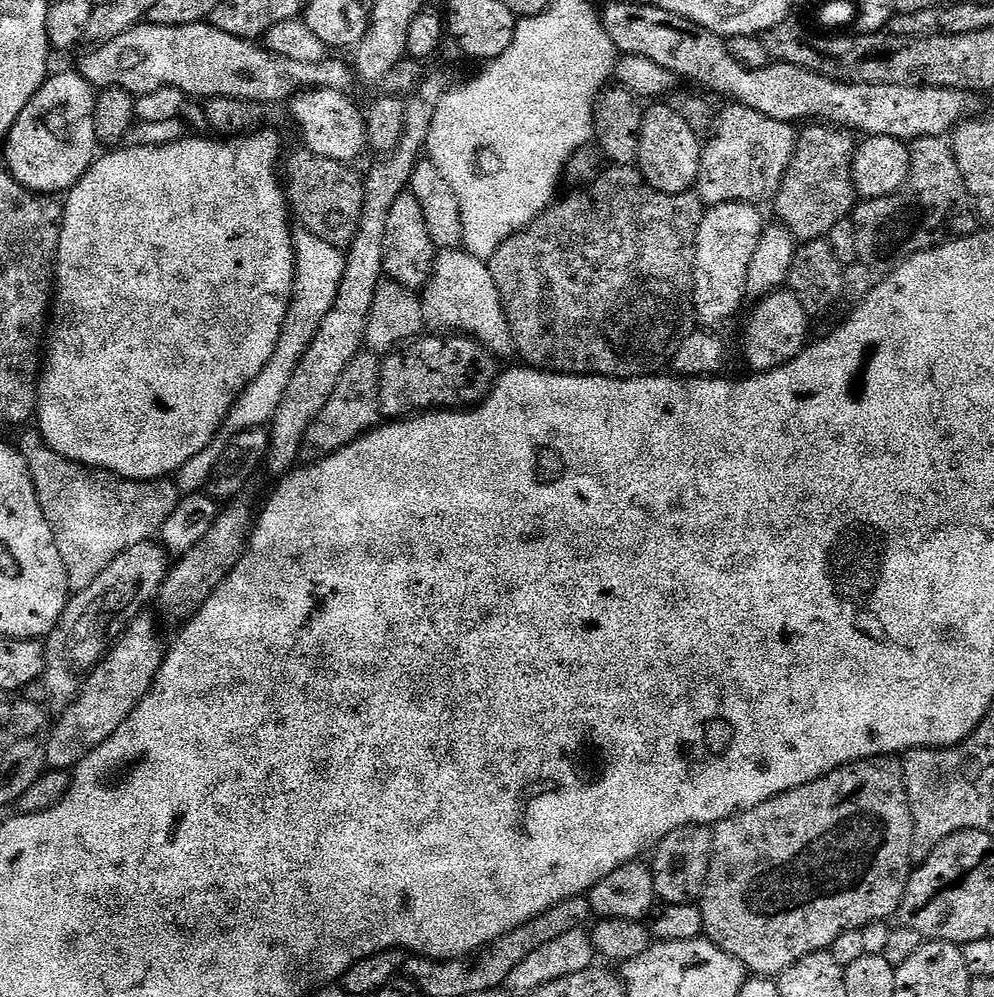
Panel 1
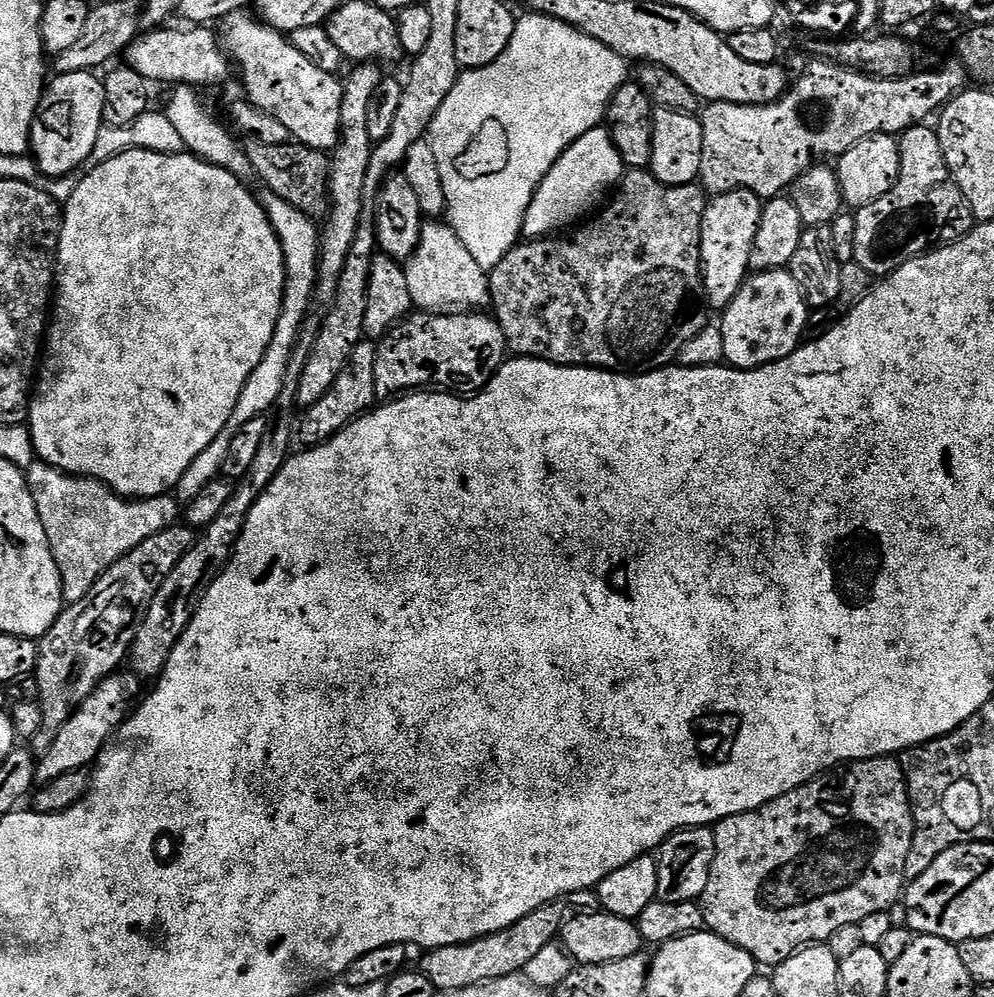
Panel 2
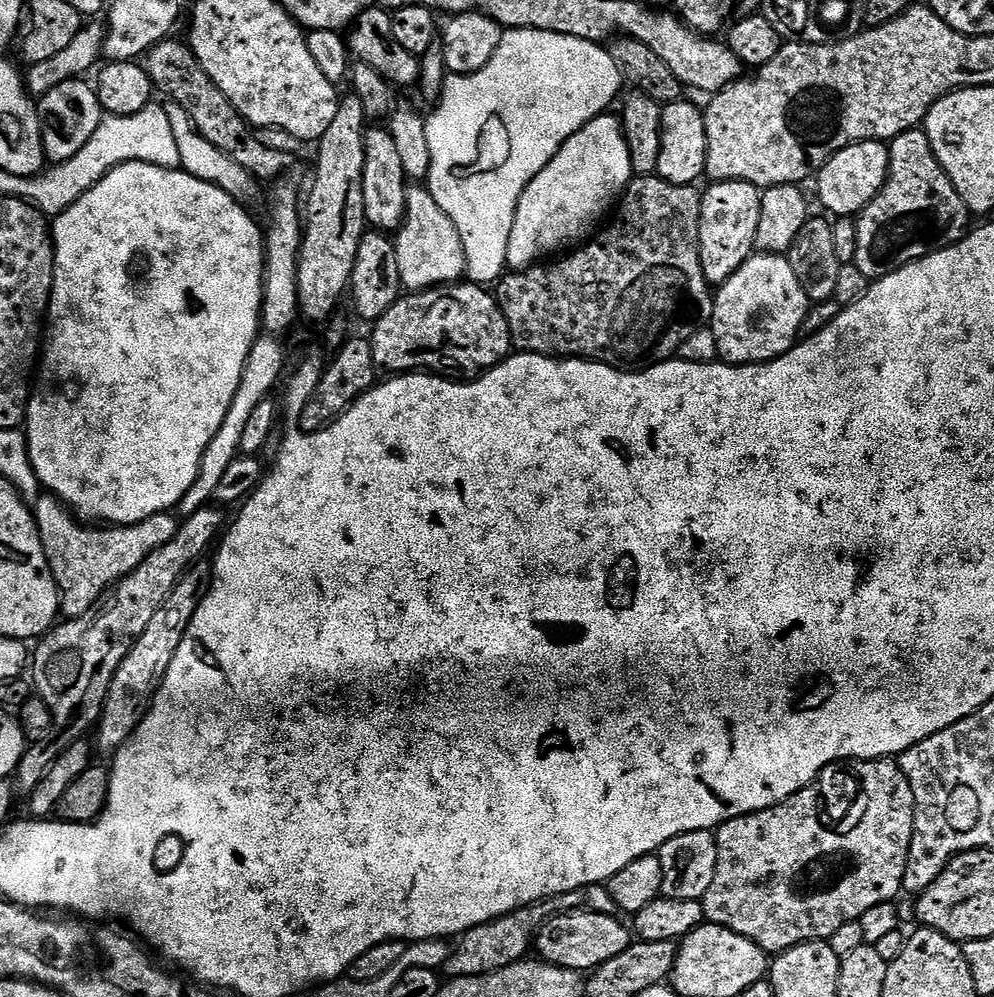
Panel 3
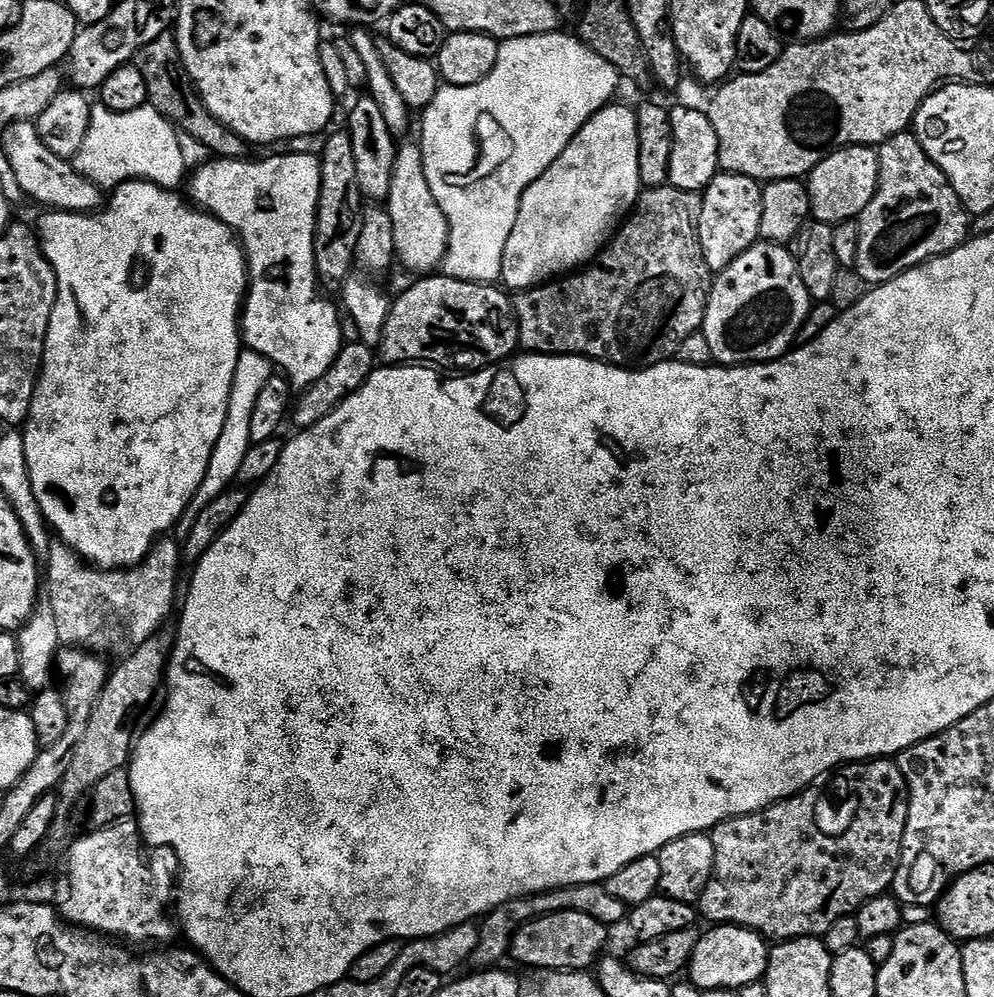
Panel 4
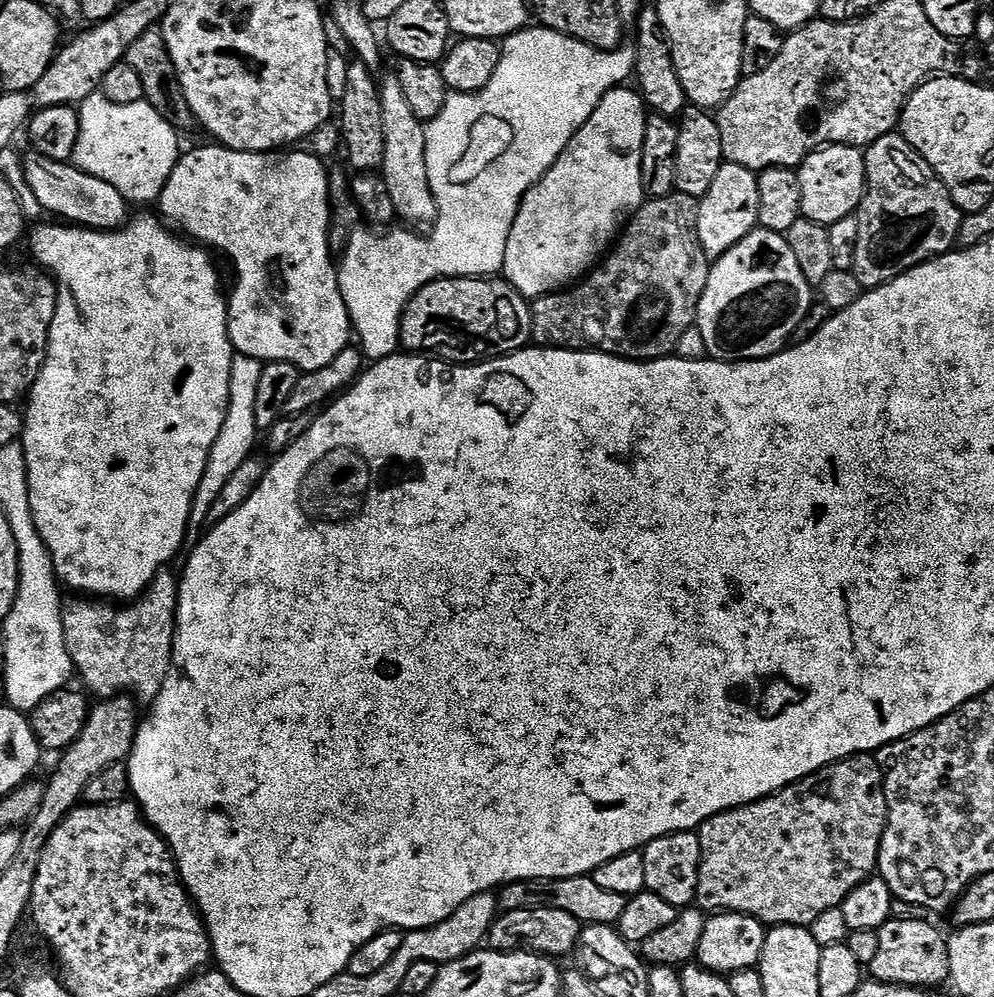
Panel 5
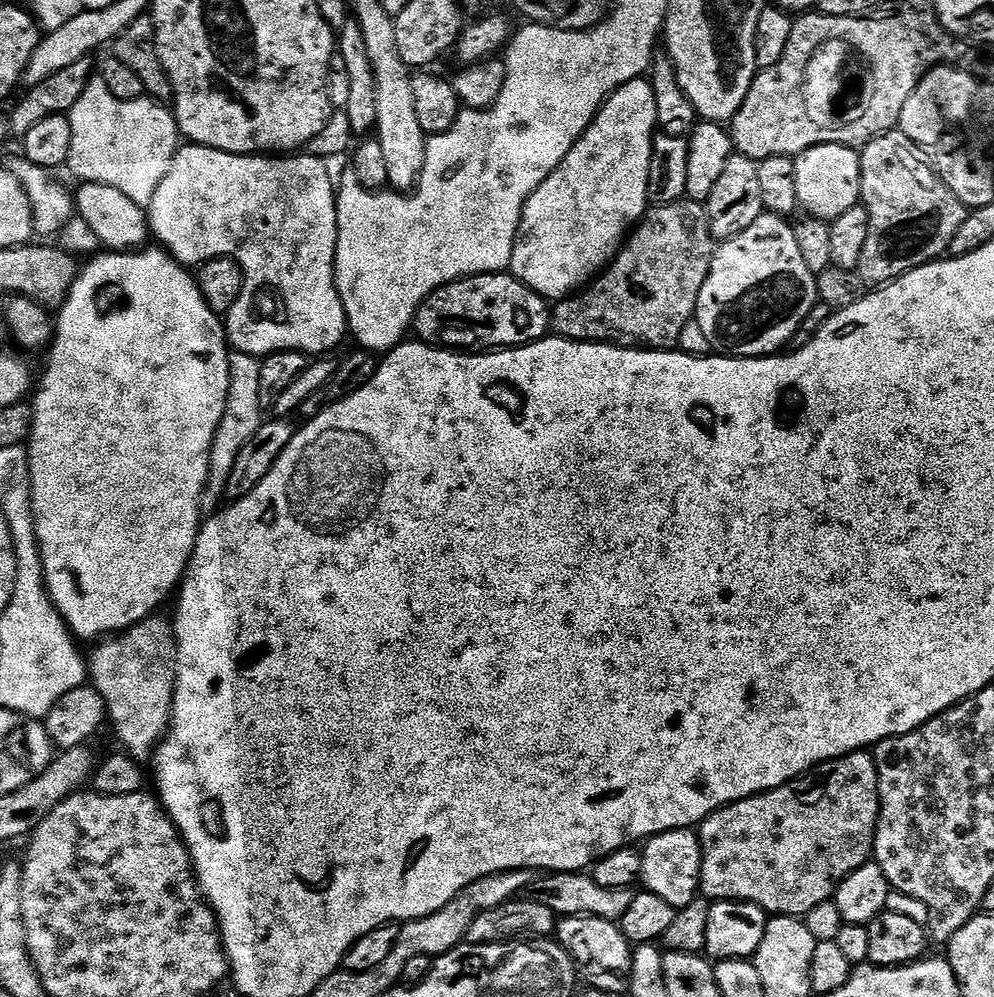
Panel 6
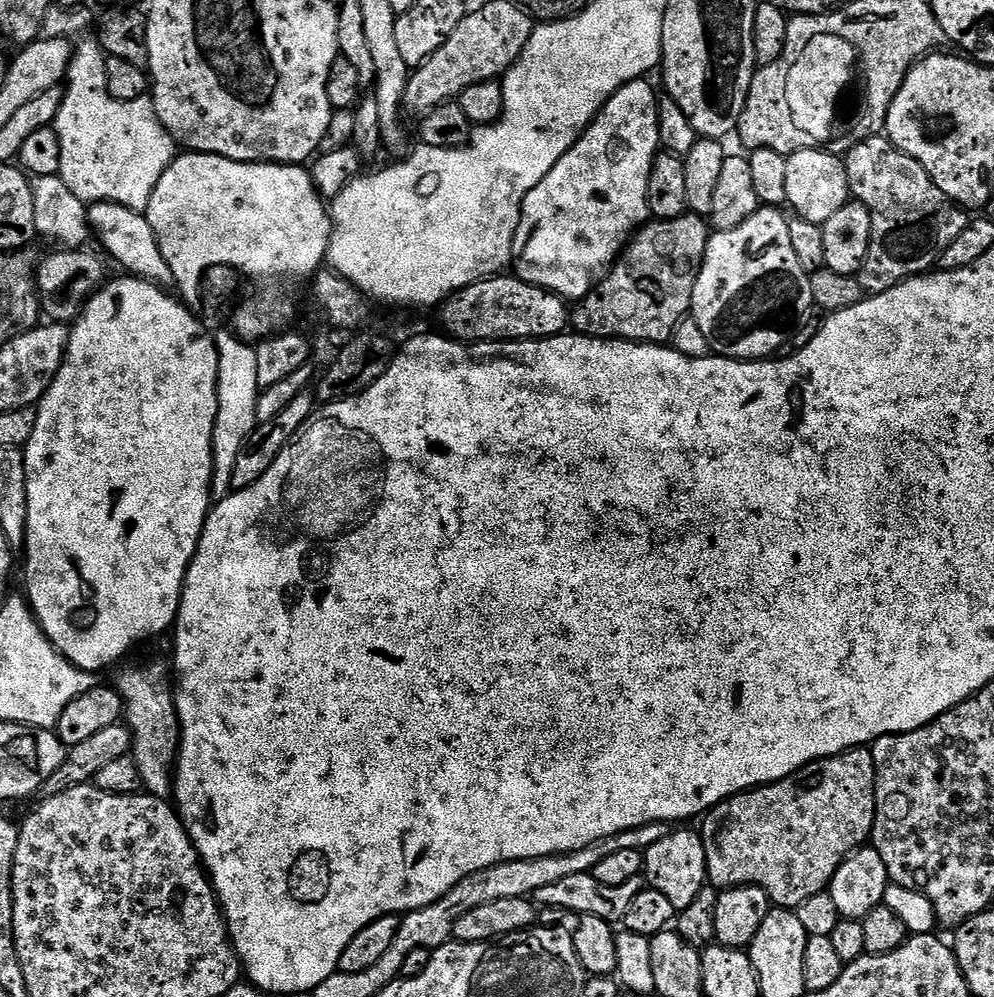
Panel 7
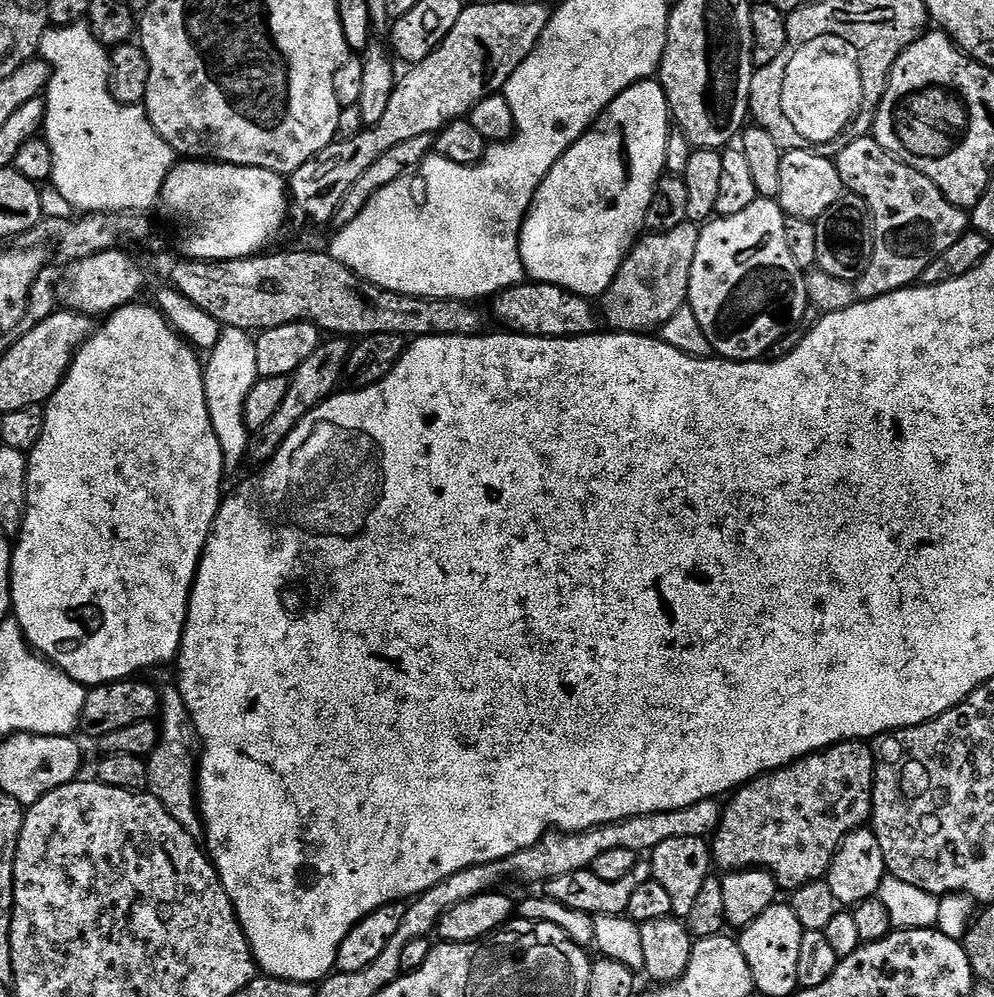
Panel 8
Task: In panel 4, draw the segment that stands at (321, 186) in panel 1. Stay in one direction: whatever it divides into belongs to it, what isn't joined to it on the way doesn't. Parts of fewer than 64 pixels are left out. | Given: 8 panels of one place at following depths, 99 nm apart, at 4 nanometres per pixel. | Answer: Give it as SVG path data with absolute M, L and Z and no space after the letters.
M171 31L158 34L154 42L146 42L146 46L138 50L134 63L138 70L142 70L142 78L146 81L148 104L157 108L180 132L190 134L190 138L198 138L198 142L202 142L202 146L206 146L213 157L221 160L243 160L249 155L248 141L230 130L230 126L214 118L214 114L210 114L210 110L200 99L196 85L180 63L180 51Z

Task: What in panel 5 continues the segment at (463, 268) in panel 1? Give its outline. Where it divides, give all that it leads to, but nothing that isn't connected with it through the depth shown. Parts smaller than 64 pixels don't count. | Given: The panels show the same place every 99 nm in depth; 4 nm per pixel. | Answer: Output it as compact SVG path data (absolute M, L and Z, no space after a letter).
M399 75L383 77L380 84L380 105L382 106L382 134L386 134L386 154L382 175L386 182L386 190L390 190L390 199L394 201L394 210L402 221L409 220L412 224L431 225L436 218L436 199L430 186L430 174L426 170L426 127L425 121L419 120L410 110L410 102L406 102L406 93L402 90Z

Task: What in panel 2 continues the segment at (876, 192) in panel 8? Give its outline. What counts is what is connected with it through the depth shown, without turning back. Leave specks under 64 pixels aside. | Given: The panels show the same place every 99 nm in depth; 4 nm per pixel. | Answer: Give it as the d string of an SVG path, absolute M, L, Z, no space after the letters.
M927 123L915 124L913 128L900 133L900 173L898 182L894 182L894 190L890 190L890 194L882 194L882 198L870 202L864 208L855 209L854 263L862 266L862 270L870 270L874 278L883 278L898 271L915 256L923 256L924 253L942 248L945 244L955 244L957 240L967 236L978 223L962 190L958 190L946 166L946 154L942 154L939 131L935 127L928 127Z

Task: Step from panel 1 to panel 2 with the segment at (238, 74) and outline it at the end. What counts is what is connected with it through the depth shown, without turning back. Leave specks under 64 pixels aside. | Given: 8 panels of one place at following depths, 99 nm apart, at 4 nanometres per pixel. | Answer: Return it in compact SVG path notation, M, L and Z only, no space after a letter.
M192 26L189 32L175 32L165 27L163 30L148 30L137 35L126 49L127 67L132 68L143 80L167 86L191 84L204 90L207 84L220 84L228 76L230 57L221 41L208 26Z

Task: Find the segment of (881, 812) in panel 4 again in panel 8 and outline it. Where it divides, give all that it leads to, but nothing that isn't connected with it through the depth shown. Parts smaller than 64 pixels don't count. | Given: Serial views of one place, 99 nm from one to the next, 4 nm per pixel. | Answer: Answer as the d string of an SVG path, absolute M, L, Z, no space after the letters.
M843 740L822 752L813 752L776 772L765 772L731 793L722 808L720 824L710 837L712 863L725 873L762 868L776 880L777 889L791 894L797 888L828 875L838 846L855 828L872 819L872 784L876 781L876 753L865 741Z

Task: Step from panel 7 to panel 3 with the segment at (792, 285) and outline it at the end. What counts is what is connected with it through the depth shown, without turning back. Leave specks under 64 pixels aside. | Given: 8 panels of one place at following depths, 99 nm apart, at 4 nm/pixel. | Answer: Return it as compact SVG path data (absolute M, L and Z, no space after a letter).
M753 254L729 280L719 285L714 296L710 327L718 342L718 357L733 366L765 364L768 360L777 360L798 343L796 335L808 316L810 301L802 282L794 275L794 266L790 266L784 254Z

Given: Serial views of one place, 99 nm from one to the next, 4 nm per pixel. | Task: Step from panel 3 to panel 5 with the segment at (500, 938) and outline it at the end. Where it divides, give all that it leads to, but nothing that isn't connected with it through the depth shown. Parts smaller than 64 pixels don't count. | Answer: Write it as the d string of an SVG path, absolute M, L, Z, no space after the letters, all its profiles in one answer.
M591 875L574 878L554 878L553 880L519 880L513 884L503 885L498 892L498 908L500 912L514 910L530 910L531 908L553 908L566 910L566 914L574 914L581 925L610 924L619 925L622 910L626 910L628 897L614 894L598 886Z

